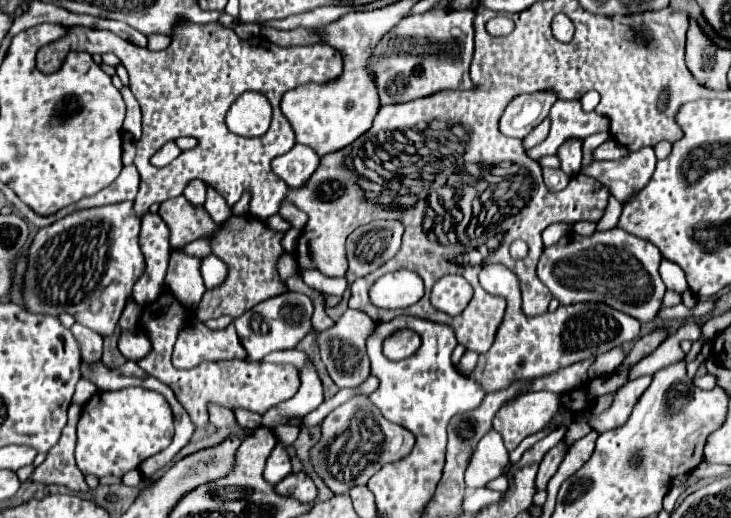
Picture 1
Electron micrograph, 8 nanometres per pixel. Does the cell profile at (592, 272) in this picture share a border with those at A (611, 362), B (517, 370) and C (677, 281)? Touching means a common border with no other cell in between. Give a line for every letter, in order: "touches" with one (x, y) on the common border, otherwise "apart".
A: apart
B: touches (607, 305)
C: touches (660, 275)

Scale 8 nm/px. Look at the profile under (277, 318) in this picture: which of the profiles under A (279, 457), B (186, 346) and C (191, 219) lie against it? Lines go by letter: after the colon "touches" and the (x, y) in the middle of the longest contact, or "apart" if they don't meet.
A: apart
B: touches (239, 340)
C: touches (257, 303)

